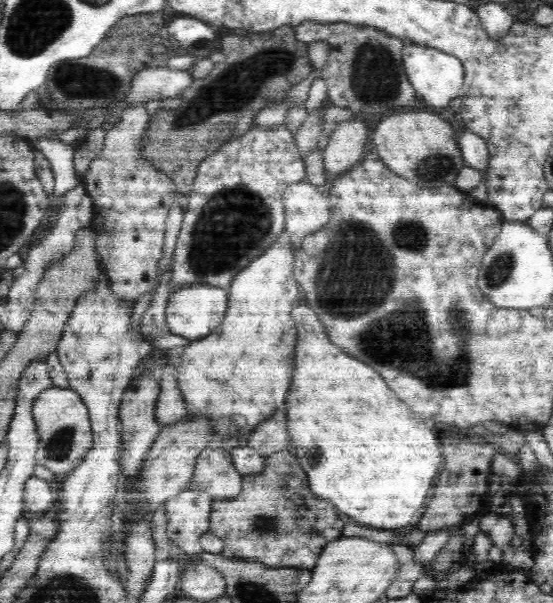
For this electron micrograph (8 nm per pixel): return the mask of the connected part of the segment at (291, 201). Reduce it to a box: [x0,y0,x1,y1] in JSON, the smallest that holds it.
[279,180,330,251]

